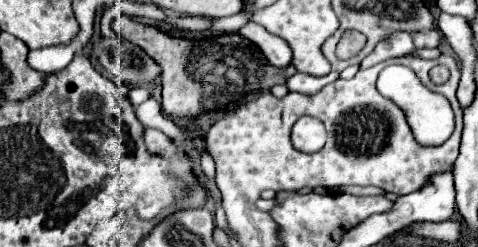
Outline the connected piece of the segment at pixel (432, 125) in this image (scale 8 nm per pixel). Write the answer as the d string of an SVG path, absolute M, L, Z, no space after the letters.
M396 64L388 66L380 72L376 87L380 94L394 100L406 112L408 124L420 144L424 146L444 144L448 136L454 132L454 114L452 114L452 108L446 96L440 96L428 90L424 84L420 84L418 76L412 70Z

